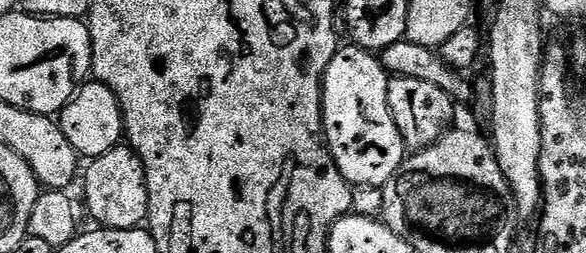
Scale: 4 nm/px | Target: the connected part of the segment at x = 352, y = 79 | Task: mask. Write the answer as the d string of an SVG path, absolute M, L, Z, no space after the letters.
M357 46L339 47L322 74L322 130L330 156L354 188L382 189L399 172L408 155L406 143L392 122L388 106L388 75L375 53Z

